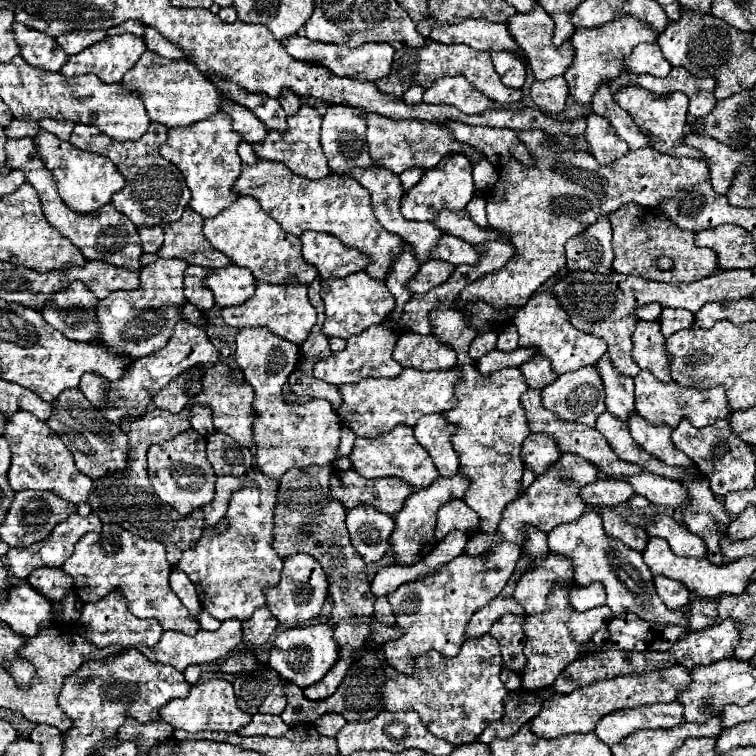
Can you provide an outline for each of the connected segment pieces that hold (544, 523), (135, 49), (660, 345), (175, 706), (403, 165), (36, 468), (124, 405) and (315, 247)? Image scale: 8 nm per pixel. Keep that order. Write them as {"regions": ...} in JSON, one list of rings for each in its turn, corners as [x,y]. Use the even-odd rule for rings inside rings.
{"regions":[[[[564,453],[556,463],[552,463],[542,475],[536,477],[536,481],[516,499],[508,505],[508,511],[504,513],[504,519],[500,521],[500,527],[496,529],[496,535],[484,535],[484,533],[472,533],[468,537],[464,553],[476,557],[482,551],[486,551],[492,545],[498,545],[502,541],[512,541],[520,545],[524,541],[524,525],[532,523],[540,527],[544,533],[550,533],[556,525],[572,523],[580,519],[586,511],[586,501],[580,497],[580,489],[584,485],[590,485],[596,479],[596,467],[586,461],[584,457],[576,453]]],[[[128,33],[104,37],[86,51],[68,57],[60,73],[66,77],[94,73],[104,83],[118,83],[124,77],[124,73],[132,69],[132,65],[136,65],[136,59],[140,59],[144,51],[146,45],[142,37]]],[[[642,321],[636,325],[636,331],[632,335],[634,349],[632,357],[642,369],[650,369],[660,381],[670,383],[670,365],[672,357],[666,351],[666,339],[660,331],[658,321]]],[[[210,679],[204,683],[196,683],[190,687],[190,695],[184,699],[172,699],[166,703],[160,711],[162,721],[170,723],[174,729],[184,729],[190,733],[196,731],[226,731],[226,733],[236,733],[240,727],[250,723],[250,715],[240,711],[236,705],[236,697],[232,691],[232,683],[224,679]]],[[[358,109],[358,111],[368,125],[366,139],[368,139],[368,149],[370,149],[372,161],[380,167],[390,169],[396,175],[400,175],[402,171],[410,169],[410,167],[422,167],[422,169],[436,167],[438,161],[448,153],[464,153],[470,159],[478,159],[482,155],[478,149],[472,149],[472,147],[452,139],[452,135],[448,135],[448,131],[444,131],[444,127],[438,127],[436,123],[428,123],[428,121],[420,121],[420,119],[410,119],[410,121],[394,119],[394,117],[384,117],[378,113],[364,111],[364,109]]],[[[16,411],[16,415],[12,413],[12,417],[8,419],[8,425],[4,429],[4,439],[8,441],[12,451],[8,481],[14,491],[24,491],[24,489],[56,491],[56,495],[68,499],[70,503],[88,501],[92,481],[76,467],[70,449],[48,427],[48,421],[42,421],[28,411]]],[[[182,319],[180,323],[176,323],[172,339],[168,341],[164,349],[136,359],[136,363],[132,365],[132,371],[124,379],[120,379],[120,383],[110,383],[110,405],[122,409],[122,413],[106,413],[106,419],[120,423],[124,415],[134,415],[134,417],[144,415],[148,405],[152,403],[150,395],[160,391],[160,387],[168,385],[176,375],[180,375],[180,371],[194,367],[194,365],[208,365],[216,361],[218,361],[218,351],[208,341],[206,329],[202,325],[190,323],[188,319]]],[[[304,231],[300,235],[300,241],[304,259],[318,269],[322,279],[346,277],[350,273],[362,271],[368,263],[368,257],[356,253],[356,249],[342,245],[330,233]]]]}

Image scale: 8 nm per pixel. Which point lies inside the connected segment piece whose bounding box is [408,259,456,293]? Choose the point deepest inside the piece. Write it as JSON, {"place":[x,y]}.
{"place":[435,272]}

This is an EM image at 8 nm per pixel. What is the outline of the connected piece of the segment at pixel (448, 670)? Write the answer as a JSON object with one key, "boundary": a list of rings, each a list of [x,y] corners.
{"boundary":[[[488,633],[478,639],[468,639],[456,657],[446,657],[438,651],[422,655],[412,679],[408,679],[408,675],[396,675],[396,671],[386,665],[384,705],[388,711],[416,711],[432,735],[456,747],[474,743],[492,721],[504,717],[508,689],[500,681],[500,665],[500,645]]]}

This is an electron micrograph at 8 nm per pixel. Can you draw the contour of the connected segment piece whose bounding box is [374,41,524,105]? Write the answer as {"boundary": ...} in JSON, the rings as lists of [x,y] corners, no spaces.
{"boundary":[[[430,41],[428,47],[420,47],[420,49],[400,49],[394,53],[394,63],[392,63],[392,71],[390,75],[374,81],[374,85],[380,89],[382,95],[394,97],[394,99],[402,99],[402,95],[412,87],[412,85],[420,85],[424,89],[428,89],[436,79],[446,77],[446,75],[466,75],[466,79],[472,83],[472,87],[476,87],[478,91],[482,91],[484,95],[490,95],[490,99],[508,105],[508,103],[516,103],[522,99],[524,91],[522,89],[512,89],[506,87],[500,77],[496,75],[490,55],[486,51],[476,51],[464,43],[456,43],[456,45],[446,45],[440,41]]]}

